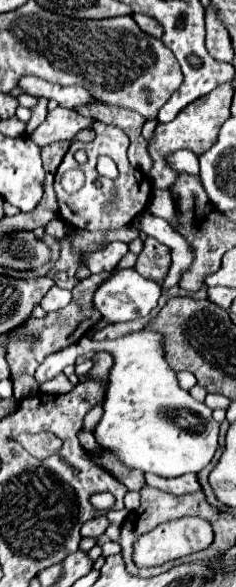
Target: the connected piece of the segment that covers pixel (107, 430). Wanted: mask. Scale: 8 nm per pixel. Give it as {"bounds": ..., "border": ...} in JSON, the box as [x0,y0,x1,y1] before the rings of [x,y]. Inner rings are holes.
{"bounds":[34,329,219,477],"border":[[[153,329],[127,333],[113,341],[97,341],[83,336],[78,342],[49,355],[39,365],[34,377],[42,385],[90,350],[109,351],[115,357],[115,365],[109,371],[103,403],[105,413],[95,429],[97,443],[133,469],[161,477],[179,477],[185,473],[199,473],[211,463],[217,449],[219,423],[211,417],[209,407],[195,401],[189,391],[177,385],[175,371],[165,361],[163,339],[165,337]]]}

